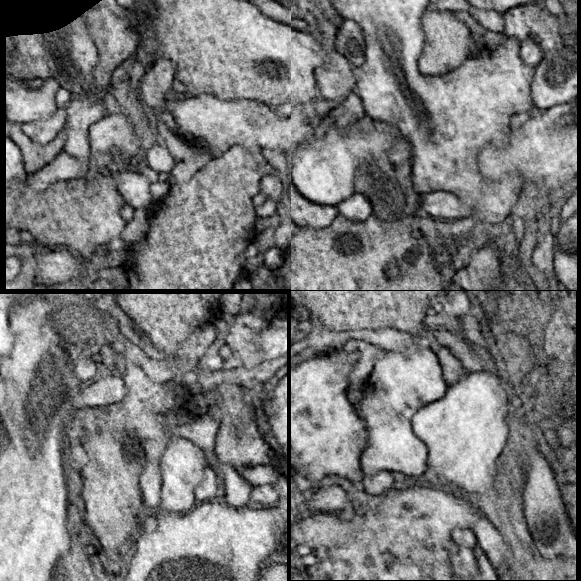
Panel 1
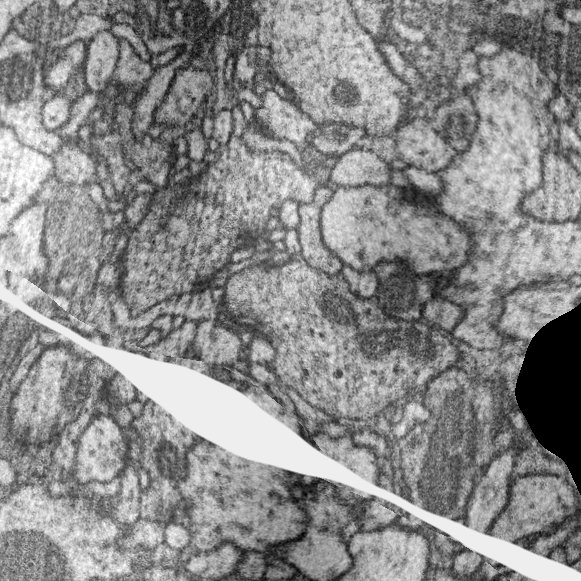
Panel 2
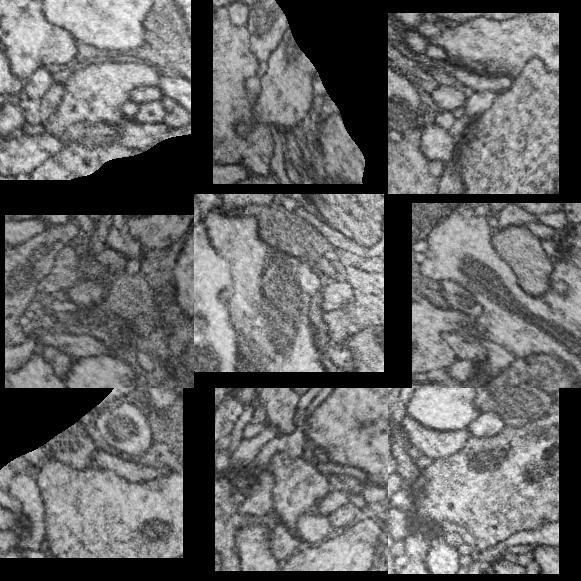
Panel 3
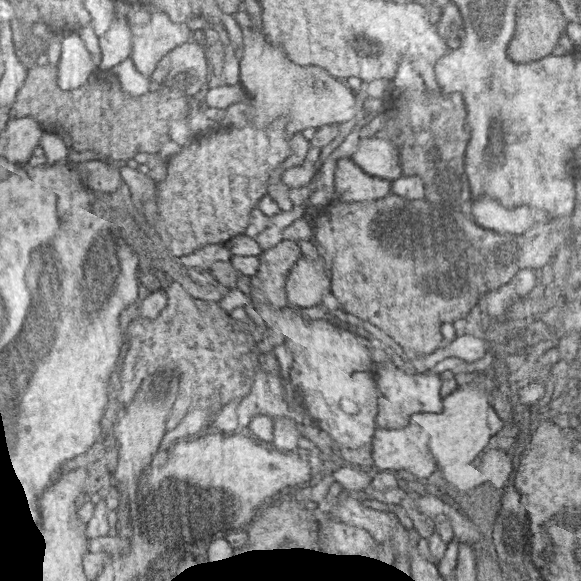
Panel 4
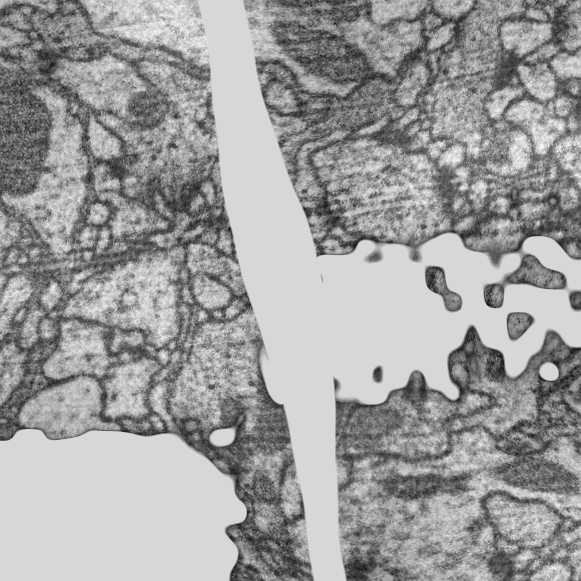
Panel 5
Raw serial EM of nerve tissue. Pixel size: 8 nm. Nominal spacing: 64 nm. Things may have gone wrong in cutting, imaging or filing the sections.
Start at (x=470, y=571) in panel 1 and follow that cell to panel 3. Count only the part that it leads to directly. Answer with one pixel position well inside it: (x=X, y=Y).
(x=154, y=112)

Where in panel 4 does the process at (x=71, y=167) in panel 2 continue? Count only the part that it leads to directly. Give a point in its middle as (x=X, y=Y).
(x=103, y=177)

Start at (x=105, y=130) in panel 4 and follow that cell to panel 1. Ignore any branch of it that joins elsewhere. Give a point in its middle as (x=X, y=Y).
(x=69, y=212)

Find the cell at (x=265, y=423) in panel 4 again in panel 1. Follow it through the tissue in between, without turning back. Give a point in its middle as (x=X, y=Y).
(x=237, y=493)

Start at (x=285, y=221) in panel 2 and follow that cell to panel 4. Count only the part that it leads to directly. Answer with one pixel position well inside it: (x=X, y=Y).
(x=328, y=132)

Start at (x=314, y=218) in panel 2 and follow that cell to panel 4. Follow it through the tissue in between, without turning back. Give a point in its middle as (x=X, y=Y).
(x=354, y=185)

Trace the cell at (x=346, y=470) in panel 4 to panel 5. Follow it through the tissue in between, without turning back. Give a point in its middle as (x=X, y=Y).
(x=51, y=298)

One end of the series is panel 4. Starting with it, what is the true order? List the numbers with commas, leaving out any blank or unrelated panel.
4, 5, 3, 1, 2

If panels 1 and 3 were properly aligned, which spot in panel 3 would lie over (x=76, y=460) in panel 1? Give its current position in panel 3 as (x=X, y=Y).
(x=333, y=361)

